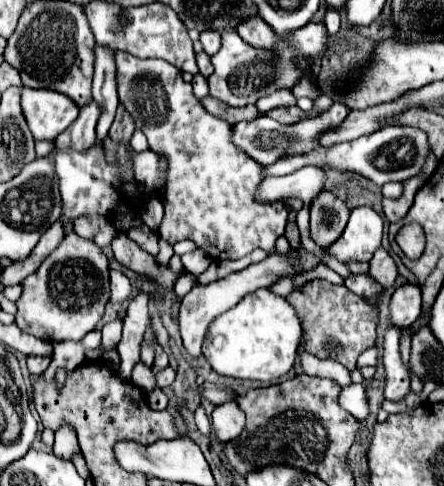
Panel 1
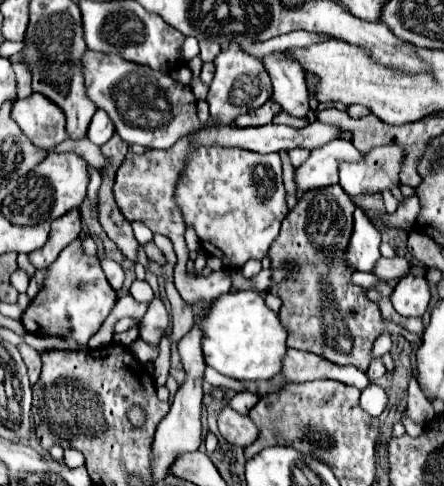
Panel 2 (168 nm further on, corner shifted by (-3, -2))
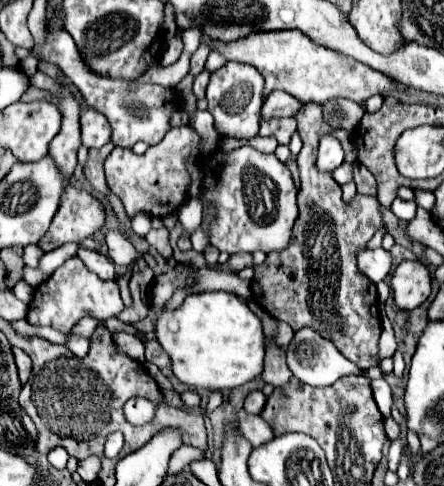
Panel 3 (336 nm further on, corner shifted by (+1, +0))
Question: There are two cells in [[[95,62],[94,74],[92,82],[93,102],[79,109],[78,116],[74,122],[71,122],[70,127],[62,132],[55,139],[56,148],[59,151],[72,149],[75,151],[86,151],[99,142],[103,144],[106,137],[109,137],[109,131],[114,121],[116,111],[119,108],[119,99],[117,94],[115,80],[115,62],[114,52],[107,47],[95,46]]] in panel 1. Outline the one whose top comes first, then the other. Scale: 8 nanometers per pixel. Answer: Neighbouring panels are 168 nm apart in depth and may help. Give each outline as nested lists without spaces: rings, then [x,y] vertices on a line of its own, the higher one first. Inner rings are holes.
[[[95,46],[94,74],[92,82],[93,102],[100,107],[95,128],[97,141],[103,144],[114,121],[116,111],[119,108],[115,80],[114,52],[107,47]]]
[[[95,102],[79,109],[76,120],[55,139],[56,148],[59,151],[86,151],[92,148],[98,142],[95,128],[100,112],[100,107]]]

